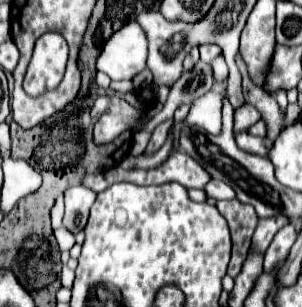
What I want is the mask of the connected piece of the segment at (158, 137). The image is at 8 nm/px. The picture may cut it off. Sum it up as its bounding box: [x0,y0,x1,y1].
[147,119,173,153]

